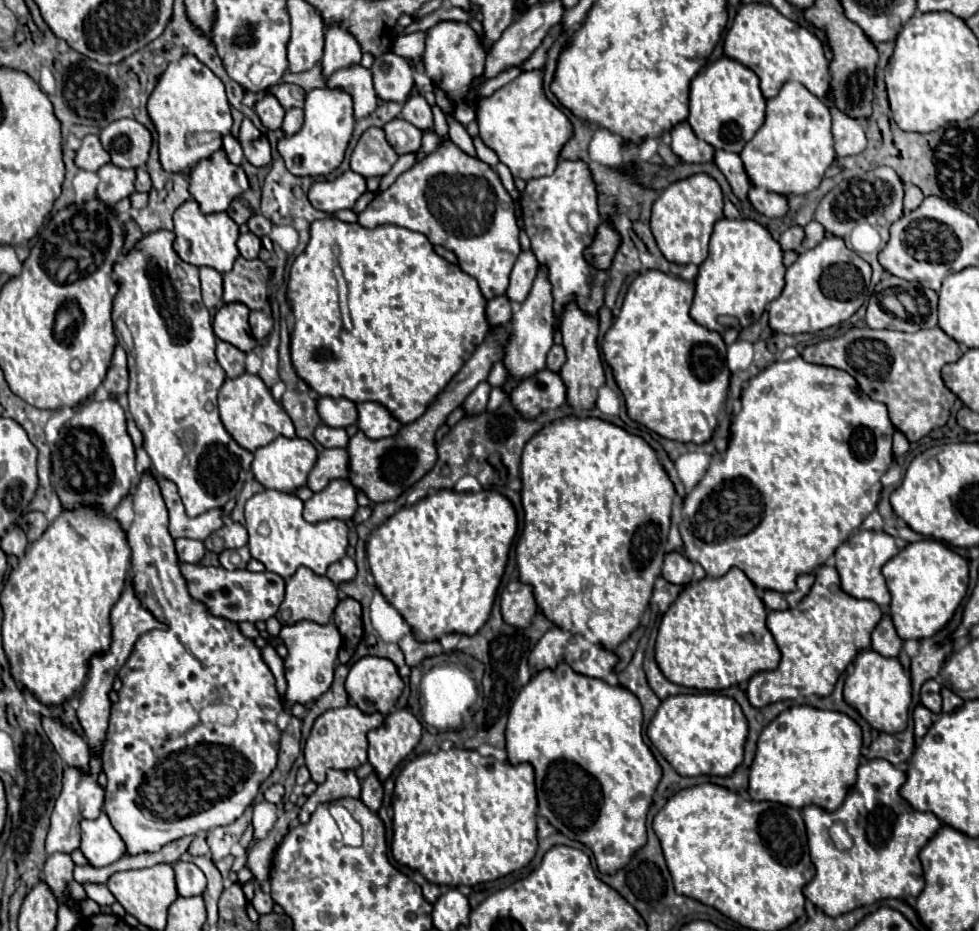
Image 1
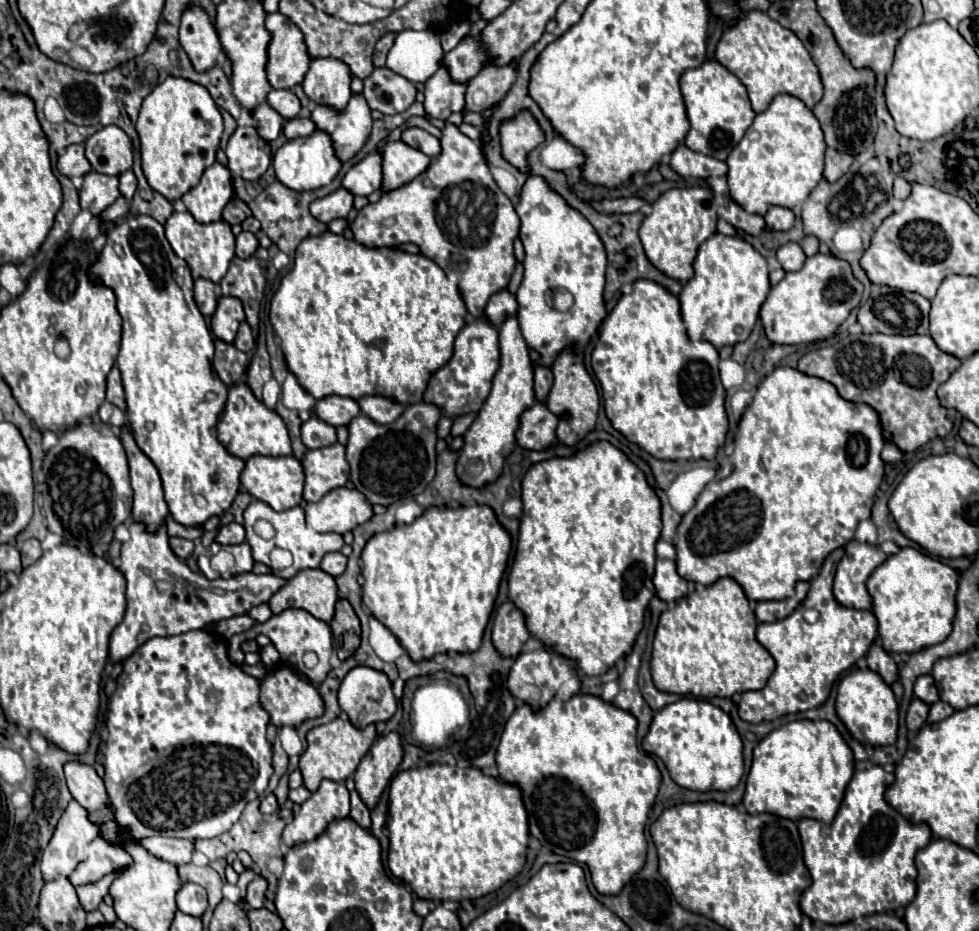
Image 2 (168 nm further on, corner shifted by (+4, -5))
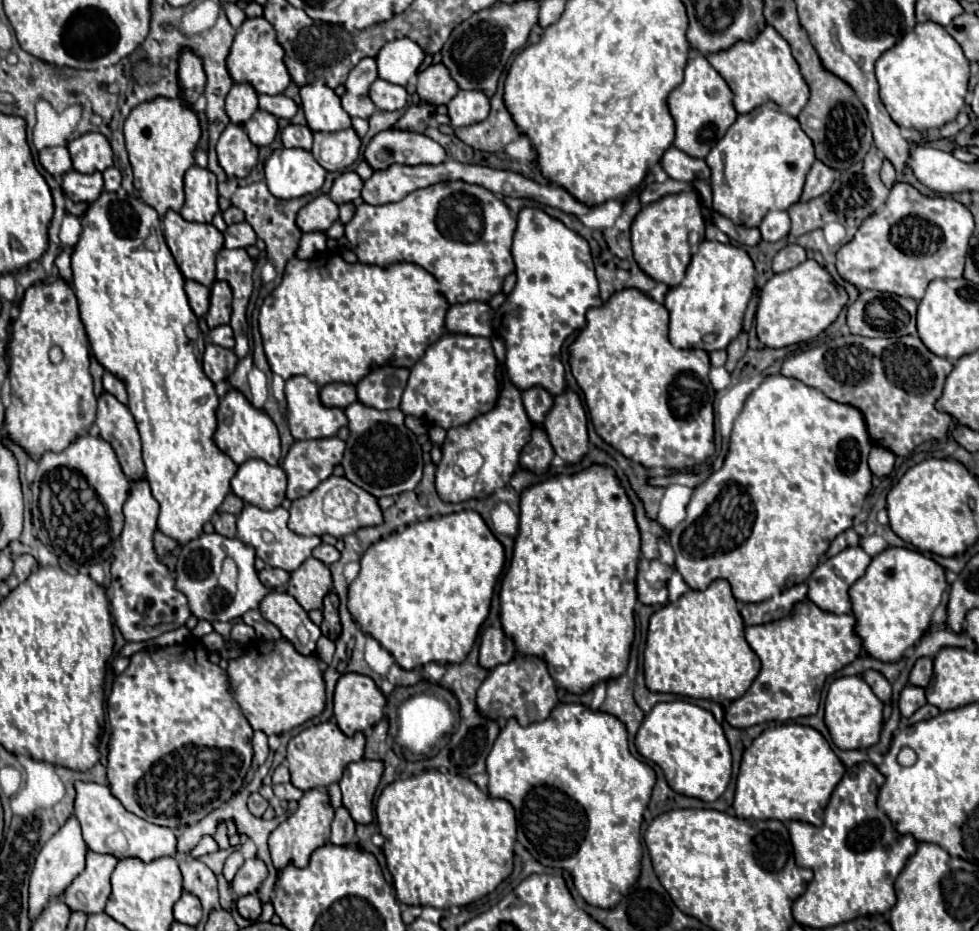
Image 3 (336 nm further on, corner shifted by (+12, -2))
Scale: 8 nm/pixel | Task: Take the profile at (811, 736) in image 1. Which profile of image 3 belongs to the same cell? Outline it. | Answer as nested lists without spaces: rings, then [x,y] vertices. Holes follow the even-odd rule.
[[[788,723],[764,731],[742,755],[736,779],[734,811],[742,819],[806,821],[822,825],[830,793],[844,775],[844,765],[830,749],[828,741],[812,727]]]

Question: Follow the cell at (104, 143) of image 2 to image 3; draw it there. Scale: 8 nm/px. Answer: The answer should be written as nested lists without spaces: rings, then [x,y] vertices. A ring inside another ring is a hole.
[[[84,133],[66,145],[72,157],[72,169],[78,173],[94,173],[112,167],[114,153],[102,133]]]

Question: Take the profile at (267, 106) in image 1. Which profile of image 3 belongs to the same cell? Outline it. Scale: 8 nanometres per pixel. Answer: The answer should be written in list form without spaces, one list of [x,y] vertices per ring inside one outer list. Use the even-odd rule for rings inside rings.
[[[256,111],[246,123],[244,129],[250,137],[250,141],[254,141],[254,145],[262,147],[262,145],[270,145],[278,133],[278,121],[274,115],[266,113],[266,111]]]

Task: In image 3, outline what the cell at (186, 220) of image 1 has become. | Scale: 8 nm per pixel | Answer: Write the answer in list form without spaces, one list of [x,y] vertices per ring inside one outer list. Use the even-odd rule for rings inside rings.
[[[168,211],[162,219],[162,227],[164,227],[164,237],[166,243],[176,259],[176,265],[180,269],[180,273],[184,275],[184,279],[192,279],[198,281],[206,287],[212,287],[212,283],[216,281],[216,269],[214,269],[214,261],[216,261],[216,253],[224,247],[224,237],[222,233],[214,227],[214,225],[198,225],[198,223],[190,223],[184,221],[180,217],[180,213]]]

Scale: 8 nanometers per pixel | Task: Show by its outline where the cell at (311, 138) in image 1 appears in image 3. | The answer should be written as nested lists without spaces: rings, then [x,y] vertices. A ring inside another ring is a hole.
[[[276,149],[264,165],[266,185],[278,199],[296,199],[316,193],[324,185],[326,171],[304,149]]]

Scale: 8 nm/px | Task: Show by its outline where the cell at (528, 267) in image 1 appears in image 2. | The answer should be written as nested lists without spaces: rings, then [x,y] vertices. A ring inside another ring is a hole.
[[[504,288],[502,292],[496,292],[488,300],[488,306],[486,306],[486,318],[494,326],[500,326],[500,322],[504,322],[508,316],[512,316],[516,312],[518,312],[518,300],[508,288]]]

